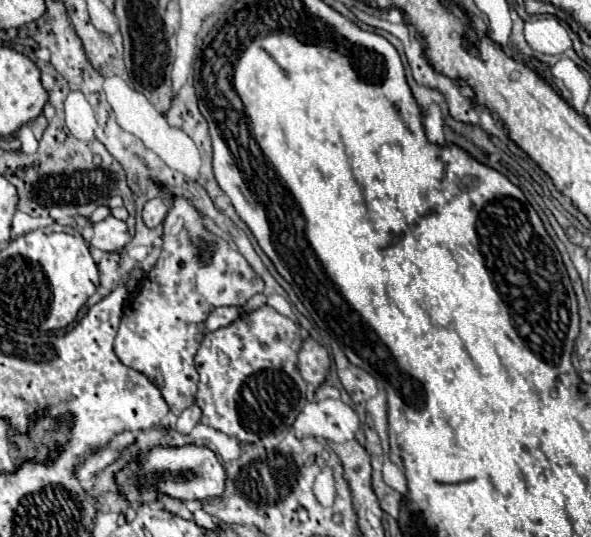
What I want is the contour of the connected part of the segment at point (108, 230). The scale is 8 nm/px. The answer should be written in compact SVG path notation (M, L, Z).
M113 216L93 224L93 238L91 246L105 250L105 252L117 252L131 240L131 234L127 232L127 226L123 220L117 220Z

